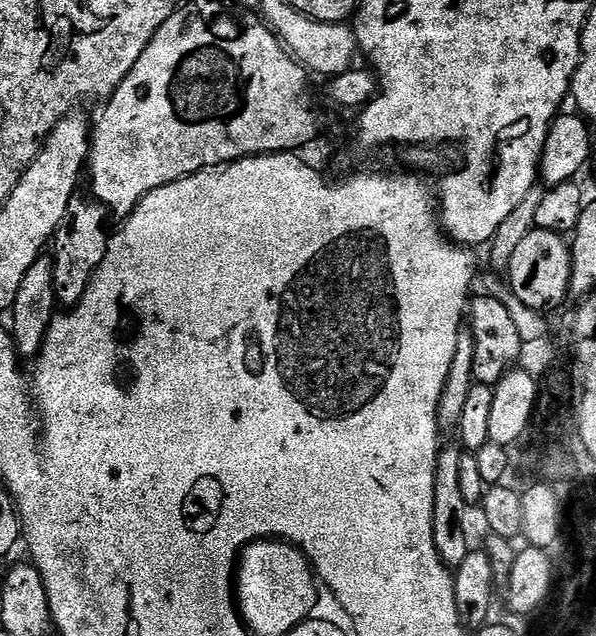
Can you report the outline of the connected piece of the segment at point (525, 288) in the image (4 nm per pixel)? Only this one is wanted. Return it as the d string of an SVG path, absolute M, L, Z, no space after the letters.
M534 228L529 231L514 252L505 278L521 304L547 312L550 306L567 298L567 289L571 283L571 247L568 239L564 235L554 234L552 230Z

